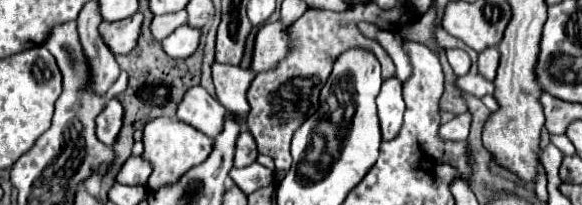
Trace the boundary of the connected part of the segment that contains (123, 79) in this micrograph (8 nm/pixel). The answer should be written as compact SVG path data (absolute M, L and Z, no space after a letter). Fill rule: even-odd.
M122 71L122 73L120 73L120 77L118 77L118 81L116 81L116 83L114 83L114 85L108 89L106 97L108 97L108 99L118 97L118 95L120 95L120 93L122 93L126 87L128 87L128 73L126 73L126 71Z

